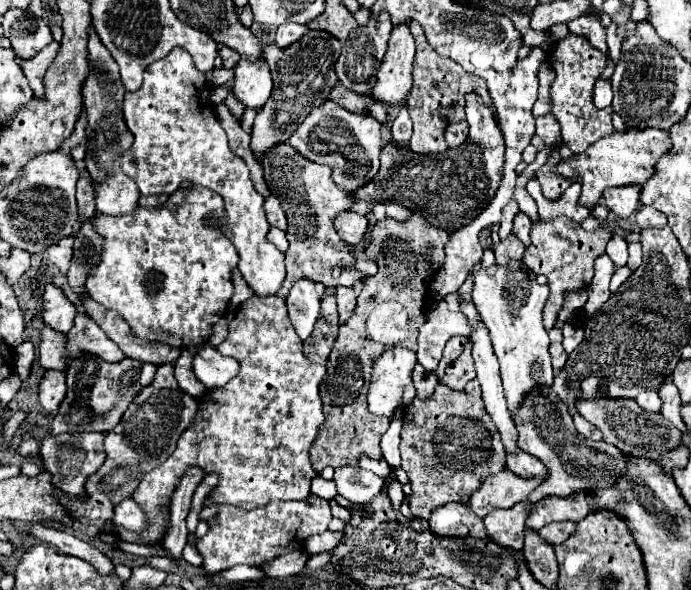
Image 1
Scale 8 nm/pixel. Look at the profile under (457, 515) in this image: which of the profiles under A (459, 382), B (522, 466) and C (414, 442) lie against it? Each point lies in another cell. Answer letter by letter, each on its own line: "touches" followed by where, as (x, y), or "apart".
A: apart
B: apart
C: touches (445, 504)

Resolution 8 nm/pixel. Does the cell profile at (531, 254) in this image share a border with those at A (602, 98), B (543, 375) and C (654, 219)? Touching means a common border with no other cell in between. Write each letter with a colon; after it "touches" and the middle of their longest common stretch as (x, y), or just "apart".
A: apart
B: touches (545, 306)
C: apart

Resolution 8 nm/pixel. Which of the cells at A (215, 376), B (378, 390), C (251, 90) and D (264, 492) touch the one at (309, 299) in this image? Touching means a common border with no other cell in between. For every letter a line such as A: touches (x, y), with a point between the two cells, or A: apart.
A: apart
B: apart
C: apart
D: touches (291, 322)

